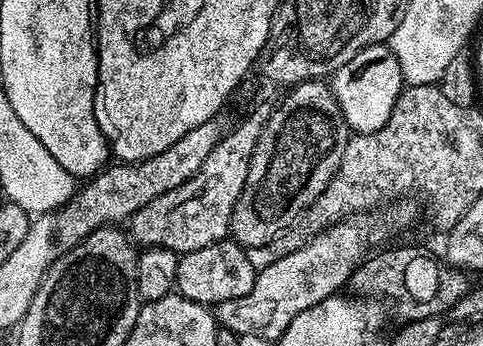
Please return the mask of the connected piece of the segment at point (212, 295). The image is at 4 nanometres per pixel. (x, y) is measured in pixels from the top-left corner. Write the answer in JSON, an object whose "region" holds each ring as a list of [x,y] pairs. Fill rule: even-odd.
{"region":[[[226,237],[219,243],[179,255],[175,291],[194,303],[214,305],[221,301],[233,301],[237,297],[245,297],[245,293],[253,289],[256,274],[255,267],[249,265],[247,248]]]}

